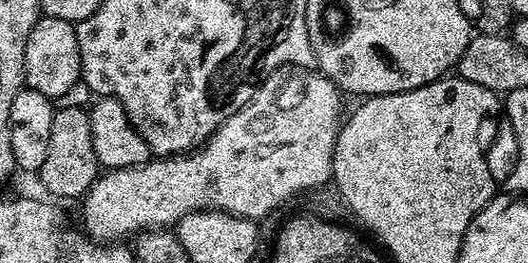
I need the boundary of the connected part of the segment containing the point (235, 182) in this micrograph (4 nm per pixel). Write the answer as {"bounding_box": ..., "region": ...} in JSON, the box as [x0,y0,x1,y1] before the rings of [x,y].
{"bounding_box":[81,63,343,243],"region":[[[284,63],[282,67],[278,67],[273,73],[269,73],[269,77],[265,77],[260,83],[259,88],[253,93],[253,97],[242,107],[237,109],[237,113],[233,113],[233,117],[229,117],[221,124],[216,131],[207,138],[206,143],[197,151],[188,151],[185,155],[168,155],[166,157],[155,157],[146,163],[142,163],[140,167],[126,167],[125,169],[117,169],[116,171],[108,170],[106,173],[100,174],[94,185],[88,189],[87,194],[81,200],[83,206],[83,224],[82,230],[86,232],[90,238],[101,243],[114,243],[116,241],[126,240],[128,237],[134,237],[141,231],[148,229],[167,229],[172,225],[178,224],[181,217],[185,217],[194,211],[224,211],[230,215],[236,215],[242,219],[262,220],[270,211],[280,209],[284,206],[286,199],[291,199],[294,195],[299,195],[302,191],[311,191],[322,188],[324,185],[330,184],[333,179],[333,161],[335,160],[335,142],[339,136],[339,128],[341,126],[341,116],[343,111],[343,99],[338,87],[334,81],[328,79],[322,71],[309,67],[298,67],[292,63]]]}

